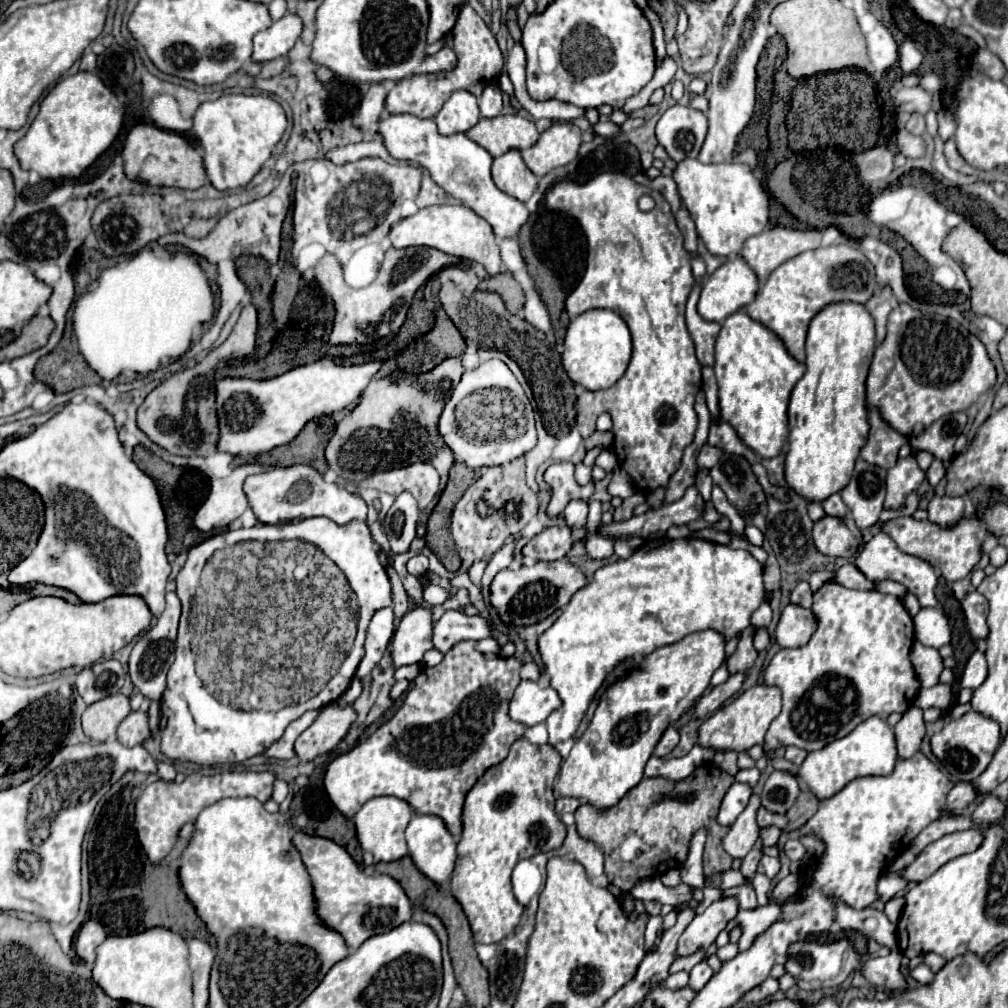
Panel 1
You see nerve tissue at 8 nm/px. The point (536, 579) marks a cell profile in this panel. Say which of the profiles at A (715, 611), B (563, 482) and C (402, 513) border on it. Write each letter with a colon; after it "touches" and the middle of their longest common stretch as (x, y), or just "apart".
A: touches (573, 595)
B: apart
C: apart

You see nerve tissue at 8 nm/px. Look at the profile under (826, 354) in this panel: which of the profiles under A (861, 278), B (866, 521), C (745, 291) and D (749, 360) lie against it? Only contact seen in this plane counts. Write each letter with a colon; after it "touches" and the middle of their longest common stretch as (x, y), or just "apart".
A: touches (817, 312)
B: touches (850, 477)
C: apart
D: touches (788, 403)

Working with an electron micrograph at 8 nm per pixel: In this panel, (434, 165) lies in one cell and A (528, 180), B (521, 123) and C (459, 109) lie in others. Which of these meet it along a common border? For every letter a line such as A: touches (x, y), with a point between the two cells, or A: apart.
A: touches (499, 188)
B: touches (479, 144)
C: touches (443, 134)

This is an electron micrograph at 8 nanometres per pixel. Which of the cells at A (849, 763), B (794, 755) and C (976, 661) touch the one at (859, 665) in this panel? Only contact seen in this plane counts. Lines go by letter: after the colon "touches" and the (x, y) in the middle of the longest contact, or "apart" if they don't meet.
A: touches (849, 732)
B: touches (797, 747)
C: apart

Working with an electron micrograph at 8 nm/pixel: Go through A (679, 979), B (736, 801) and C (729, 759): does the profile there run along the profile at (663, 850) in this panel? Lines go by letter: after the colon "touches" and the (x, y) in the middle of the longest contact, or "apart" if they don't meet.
A: apart
B: touches (720, 805)
C: touches (720, 768)

